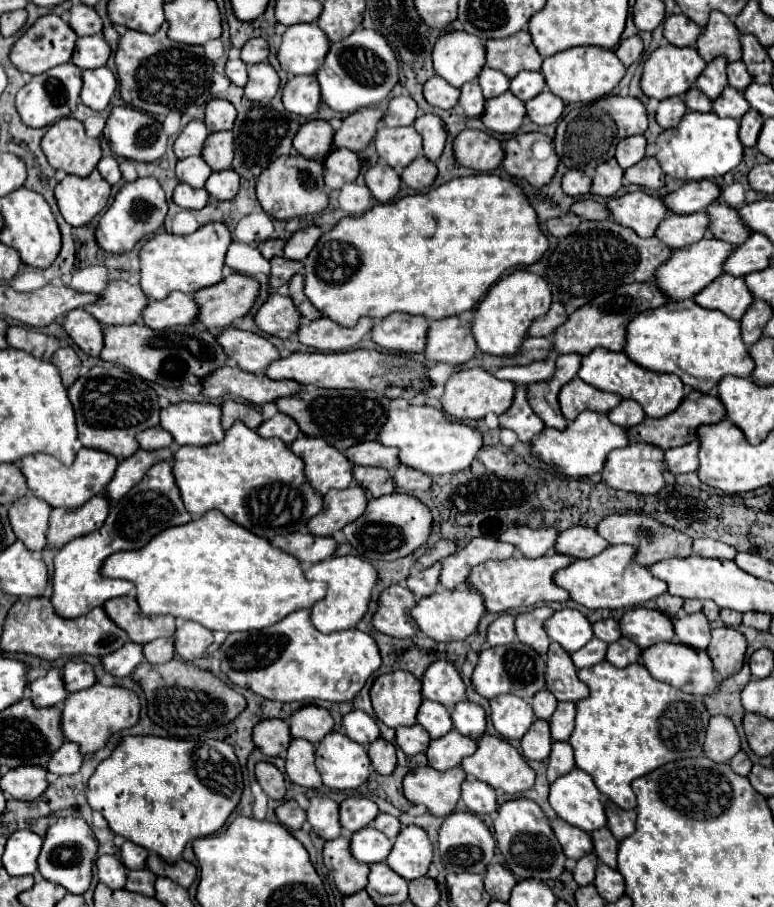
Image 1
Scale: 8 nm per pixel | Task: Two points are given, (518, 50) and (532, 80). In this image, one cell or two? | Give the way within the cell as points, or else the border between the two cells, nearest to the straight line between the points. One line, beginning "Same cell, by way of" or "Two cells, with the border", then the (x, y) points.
Two cells, with the border (511, 80), (514, 77), (516, 77), (516, 75), (518, 75), (520, 71), (541, 71)

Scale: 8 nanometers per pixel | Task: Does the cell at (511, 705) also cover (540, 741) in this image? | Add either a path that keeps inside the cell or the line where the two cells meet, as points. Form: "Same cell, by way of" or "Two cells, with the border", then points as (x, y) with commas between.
Two cells, with the border (521, 740), (525, 737), (525, 734), (528, 732), (528, 729), (530, 729), (530, 727), (532, 726), (532, 723), (534, 723), (535, 718)

